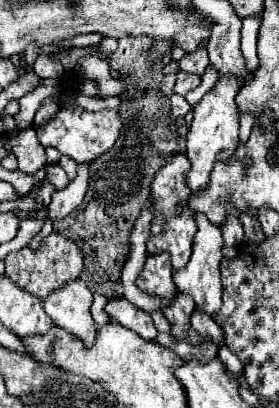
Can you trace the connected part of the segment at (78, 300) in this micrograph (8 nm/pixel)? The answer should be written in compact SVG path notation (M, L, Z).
M80 279L56 289L42 303L48 317L76 339L84 343L84 347L92 347L96 339L96 323L90 315L92 293L88 285Z

